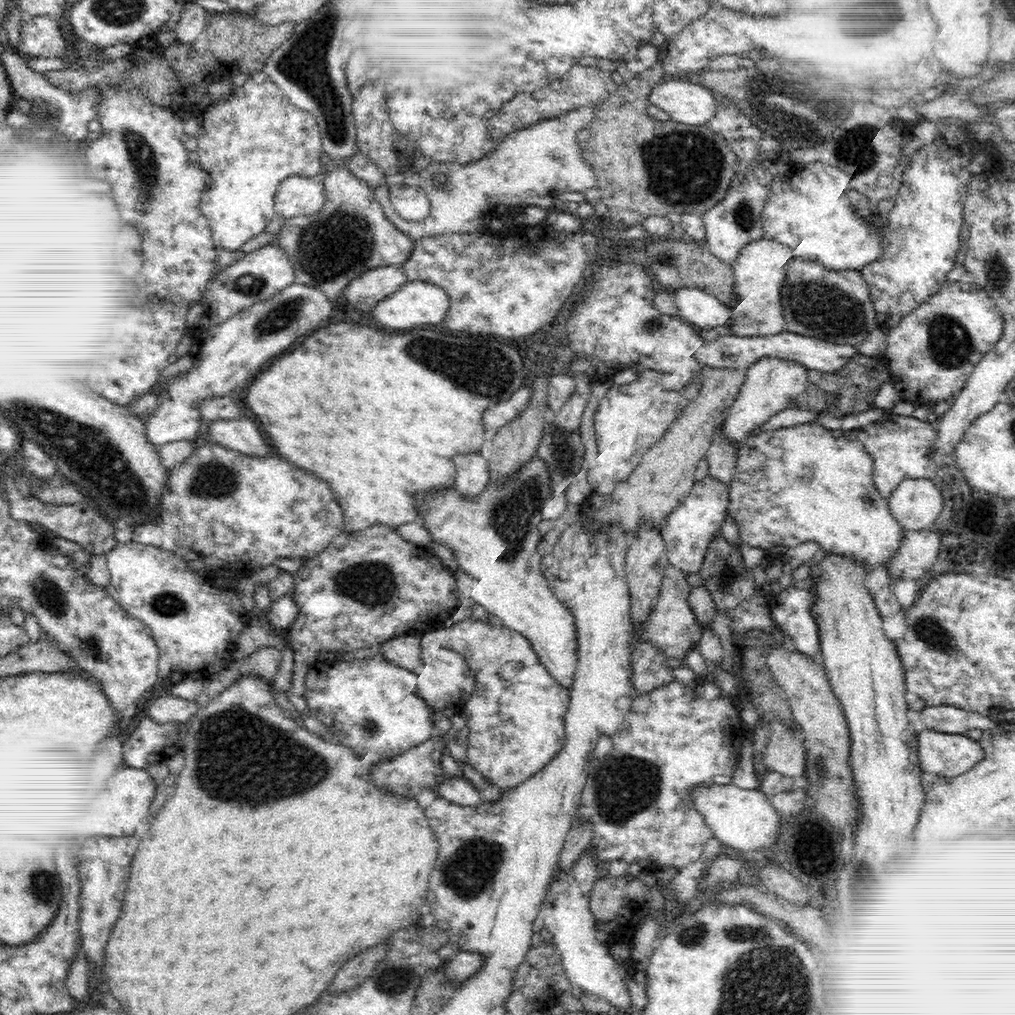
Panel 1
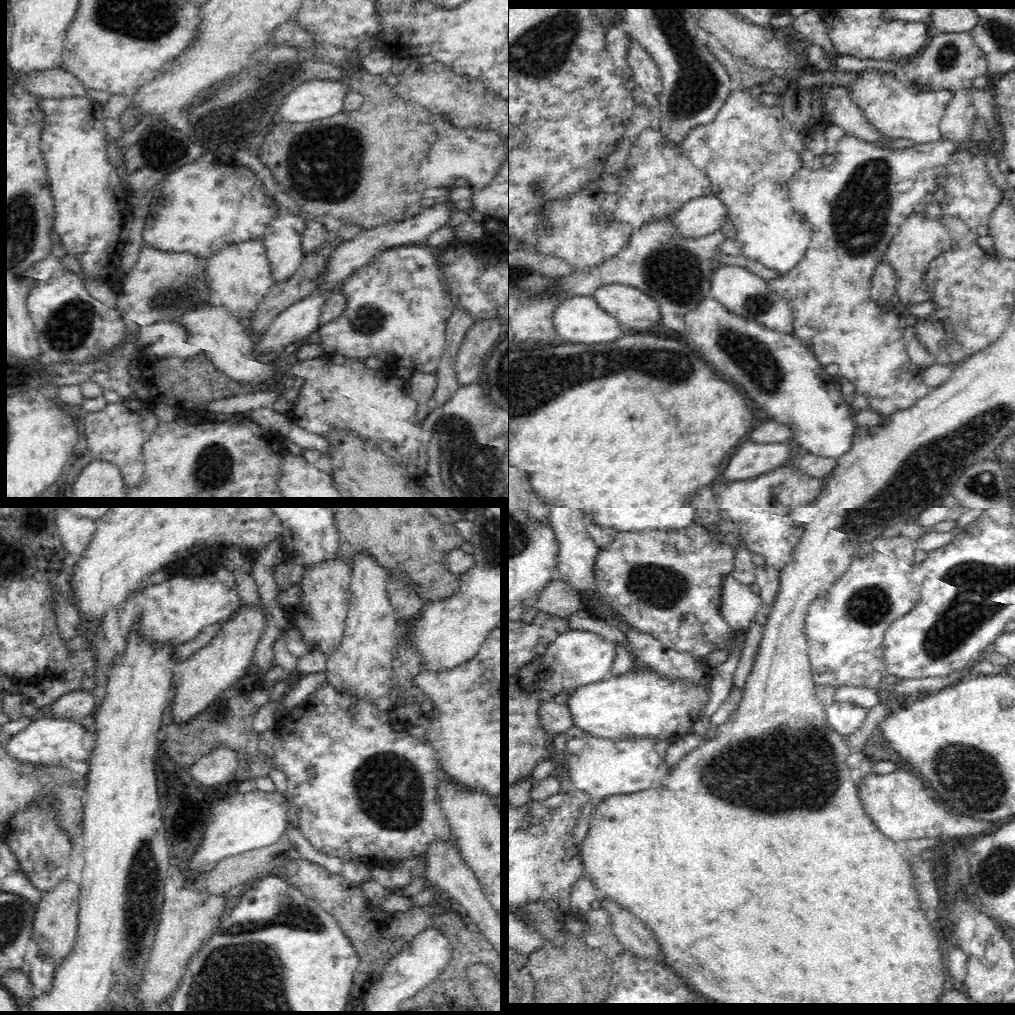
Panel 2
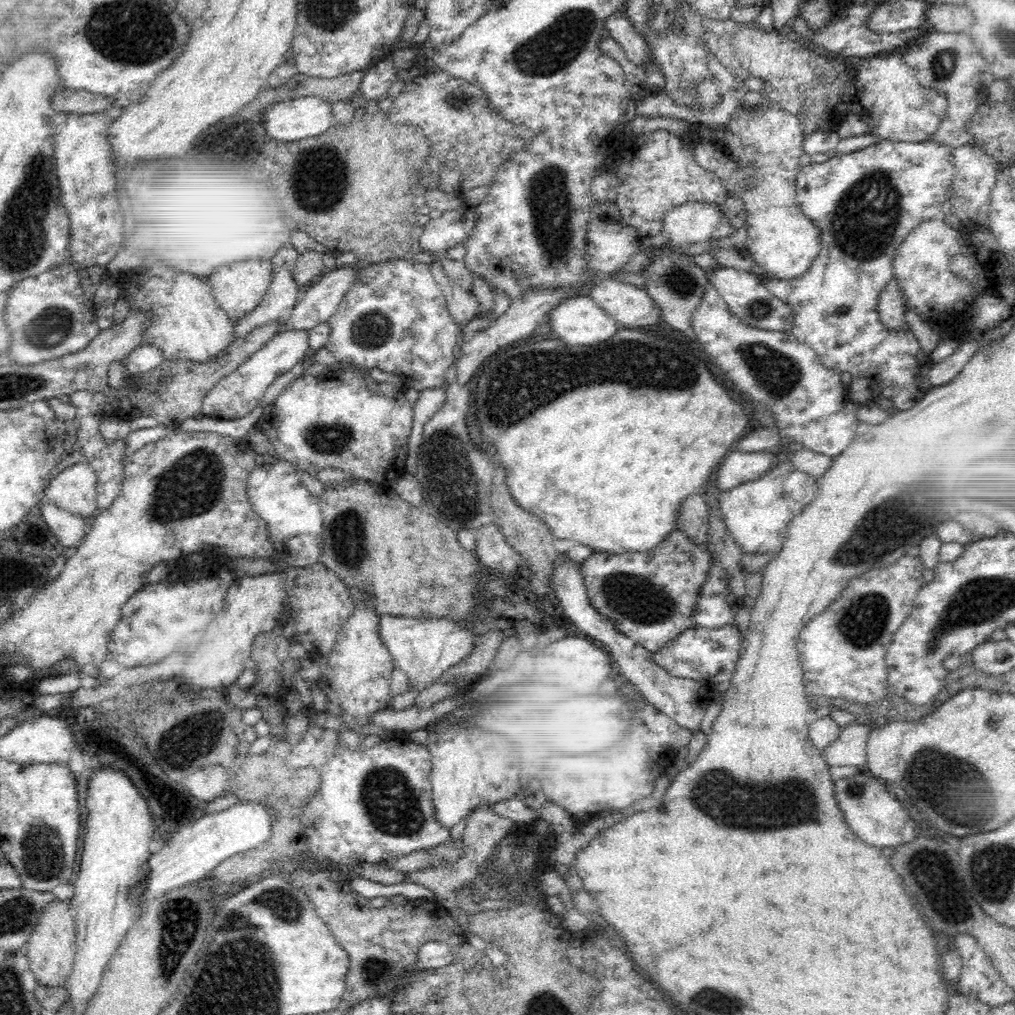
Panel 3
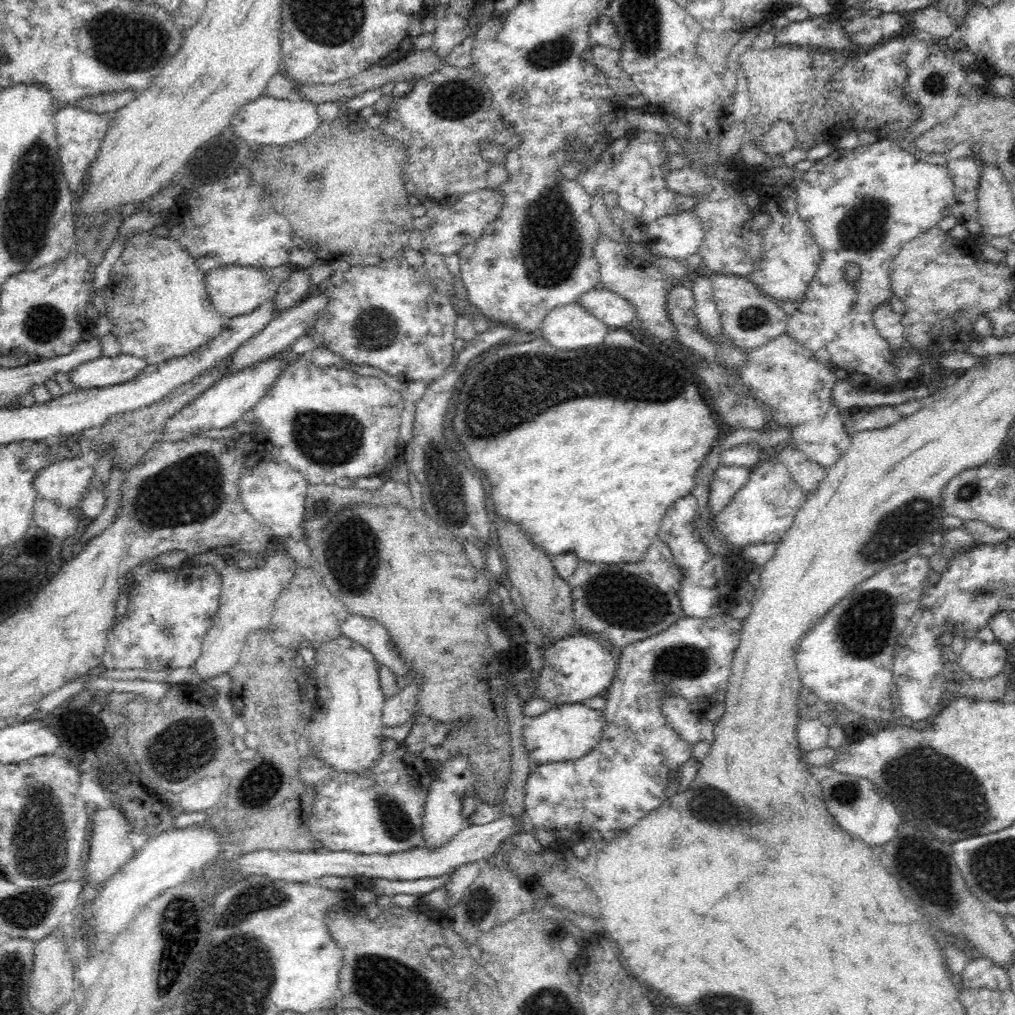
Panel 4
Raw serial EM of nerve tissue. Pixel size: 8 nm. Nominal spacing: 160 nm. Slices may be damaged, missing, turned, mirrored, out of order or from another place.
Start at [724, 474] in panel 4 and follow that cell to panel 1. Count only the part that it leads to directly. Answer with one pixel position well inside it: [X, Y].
[242, 435]

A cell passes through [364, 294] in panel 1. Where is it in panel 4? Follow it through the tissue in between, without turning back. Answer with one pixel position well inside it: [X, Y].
[614, 311]

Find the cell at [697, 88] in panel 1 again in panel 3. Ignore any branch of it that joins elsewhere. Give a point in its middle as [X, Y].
[307, 118]

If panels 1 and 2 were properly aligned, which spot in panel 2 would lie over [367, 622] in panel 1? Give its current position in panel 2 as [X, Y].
[663, 620]

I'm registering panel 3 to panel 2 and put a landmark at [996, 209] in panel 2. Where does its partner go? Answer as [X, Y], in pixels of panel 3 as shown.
[1005, 204]

